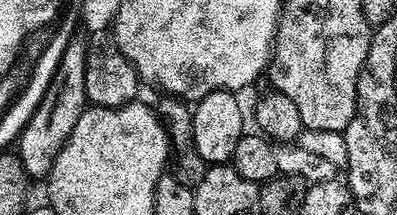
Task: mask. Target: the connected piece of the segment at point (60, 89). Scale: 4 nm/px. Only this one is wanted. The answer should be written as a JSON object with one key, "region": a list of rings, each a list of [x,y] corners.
{"region":[[[74,36],[69,40],[60,57],[60,63],[52,73],[52,79],[48,81],[42,100],[28,117],[28,123],[24,125],[24,130],[18,139],[18,153],[29,179],[47,179],[49,172],[54,168],[54,160],[58,152],[62,152],[66,140],[70,140],[70,132],[74,132],[74,124],[78,124],[78,120],[89,105],[86,96],[87,51],[88,44],[83,37],[80,39],[80,36]]]}

